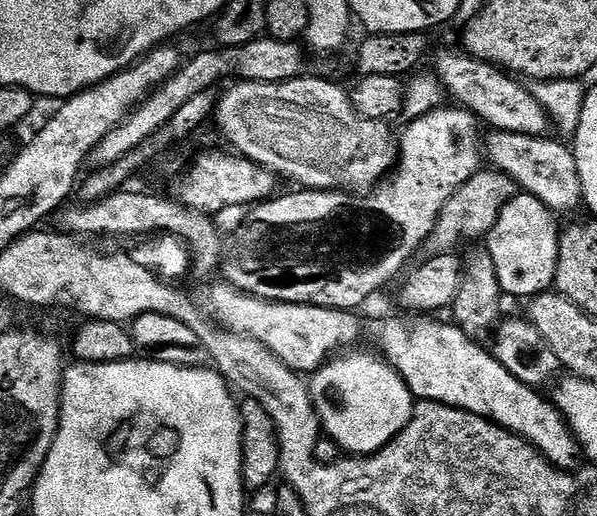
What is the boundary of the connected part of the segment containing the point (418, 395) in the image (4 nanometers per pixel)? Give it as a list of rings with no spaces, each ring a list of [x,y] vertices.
[[[427,317],[424,319],[427,319],[424,323],[406,323],[403,319],[379,319],[371,327],[371,339],[379,346],[379,348],[377,348],[378,354],[386,359],[387,364],[401,376],[405,381],[405,385],[411,390],[411,394],[416,400],[429,403],[444,403],[450,407],[456,407],[459,411],[468,411],[477,417],[485,417],[490,423],[496,423],[499,427],[505,428],[506,431],[511,431],[517,437],[521,437],[529,446],[536,447],[554,467],[559,468],[561,471],[569,471],[580,466],[581,448],[579,442],[575,440],[575,436],[572,435],[571,429],[568,427],[563,414],[559,412],[558,407],[555,406],[554,402],[552,402],[548,396],[546,399],[546,397],[543,396],[543,393],[540,393],[536,388],[525,385],[521,381],[517,381],[517,377],[513,377],[513,373],[509,373],[509,369],[505,369],[505,365],[501,365],[501,361],[497,361],[490,350],[485,351],[482,348],[482,344],[479,344],[474,339],[470,339],[464,331],[455,326],[454,322],[447,321],[447,323],[434,323],[434,321],[431,320],[434,318]]]

